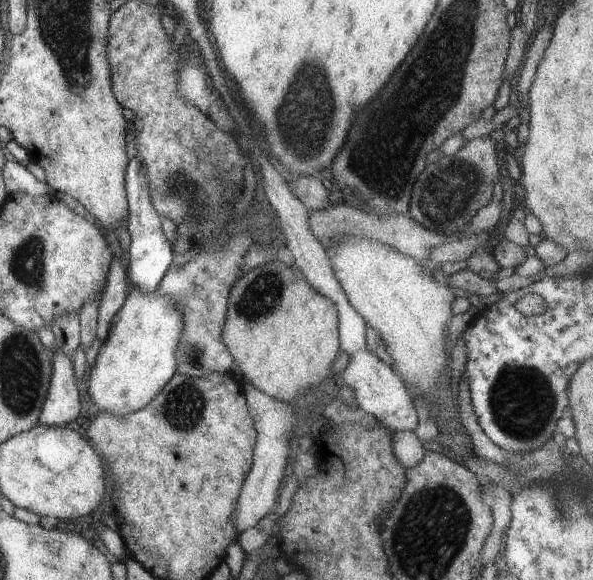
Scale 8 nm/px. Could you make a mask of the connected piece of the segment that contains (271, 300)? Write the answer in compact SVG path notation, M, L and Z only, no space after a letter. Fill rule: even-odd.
M277 260L255 266L231 286L226 301L228 310L221 334L222 343L241 376L246 377L256 390L280 402L295 403L309 389L314 387L317 390L325 382L332 382L330 367L340 353L338 311L330 299L322 297L308 285L295 266Z

